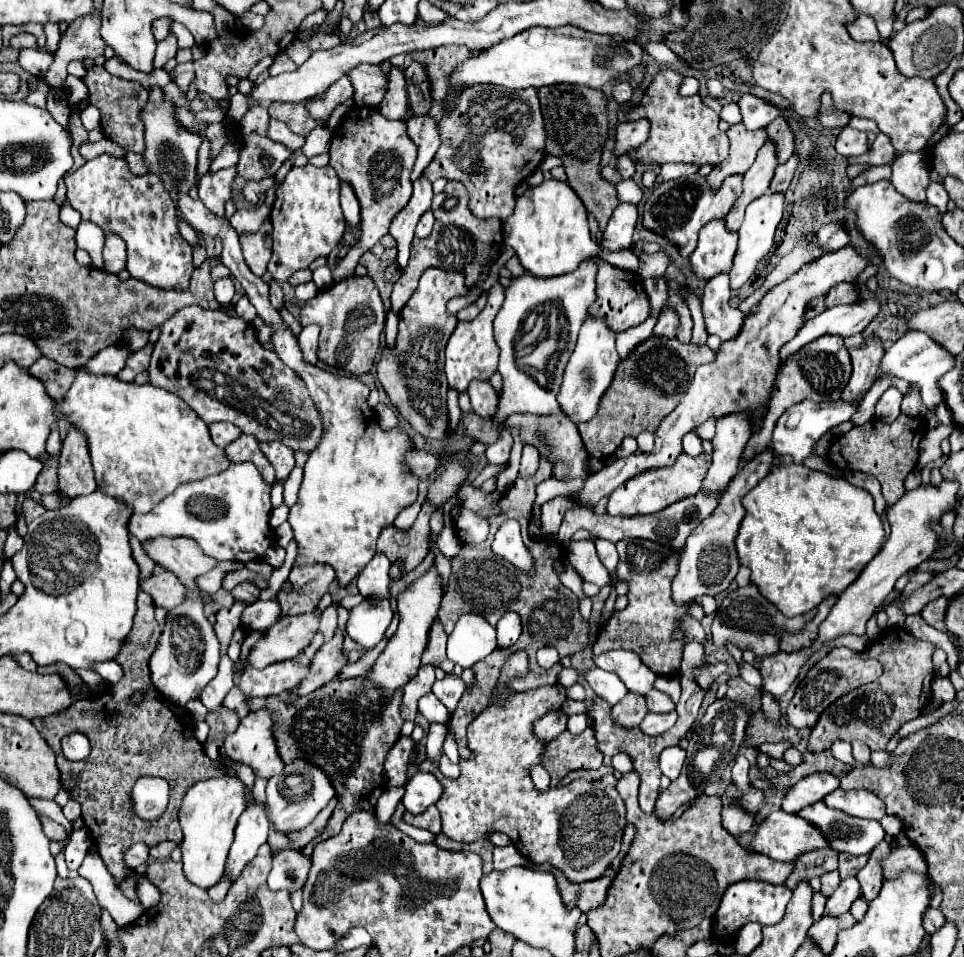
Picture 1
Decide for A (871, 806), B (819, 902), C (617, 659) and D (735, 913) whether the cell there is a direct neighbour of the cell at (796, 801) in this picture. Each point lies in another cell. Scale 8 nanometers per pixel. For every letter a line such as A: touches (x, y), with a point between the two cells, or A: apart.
A: touches (831, 792)
B: apart
C: apart
D: apart

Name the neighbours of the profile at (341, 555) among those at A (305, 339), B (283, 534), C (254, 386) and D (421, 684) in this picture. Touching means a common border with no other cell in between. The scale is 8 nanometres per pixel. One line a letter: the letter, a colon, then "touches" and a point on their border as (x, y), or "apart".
A: touches (303, 354)
B: touches (292, 529)
C: touches (308, 392)
D: apart

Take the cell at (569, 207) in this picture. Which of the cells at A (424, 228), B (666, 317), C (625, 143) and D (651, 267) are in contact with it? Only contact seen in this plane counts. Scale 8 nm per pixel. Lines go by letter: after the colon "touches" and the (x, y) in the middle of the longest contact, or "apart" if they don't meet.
A: apart
B: apart
C: apart
D: touches (638, 264)

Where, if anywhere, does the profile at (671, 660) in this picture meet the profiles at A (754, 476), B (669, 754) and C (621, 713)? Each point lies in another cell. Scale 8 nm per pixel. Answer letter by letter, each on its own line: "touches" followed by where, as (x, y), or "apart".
A: touches (672, 581)
B: apart
C: apart

